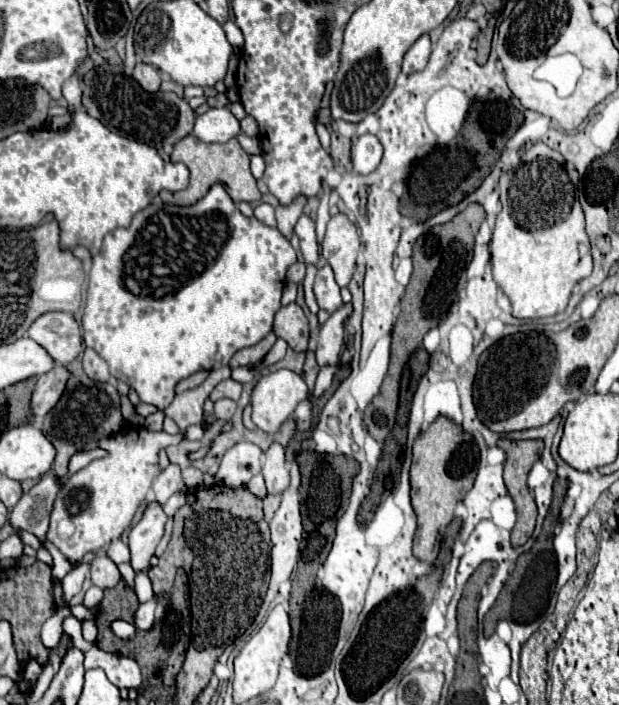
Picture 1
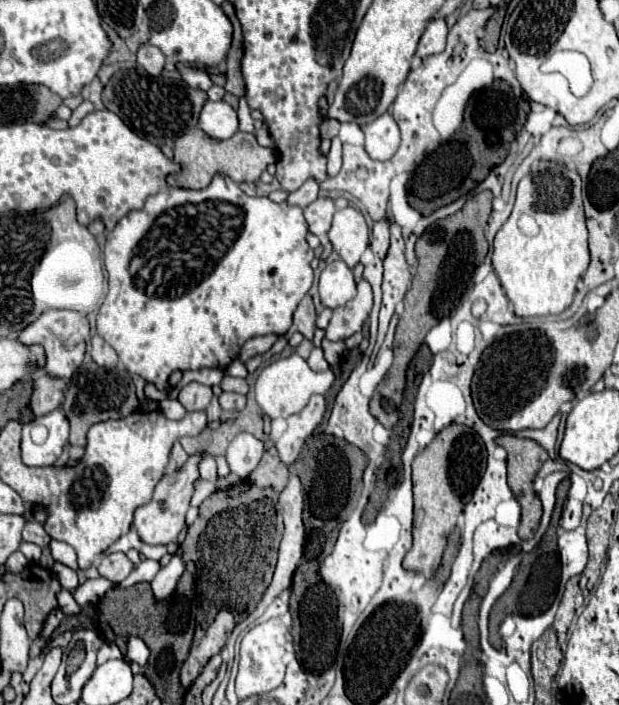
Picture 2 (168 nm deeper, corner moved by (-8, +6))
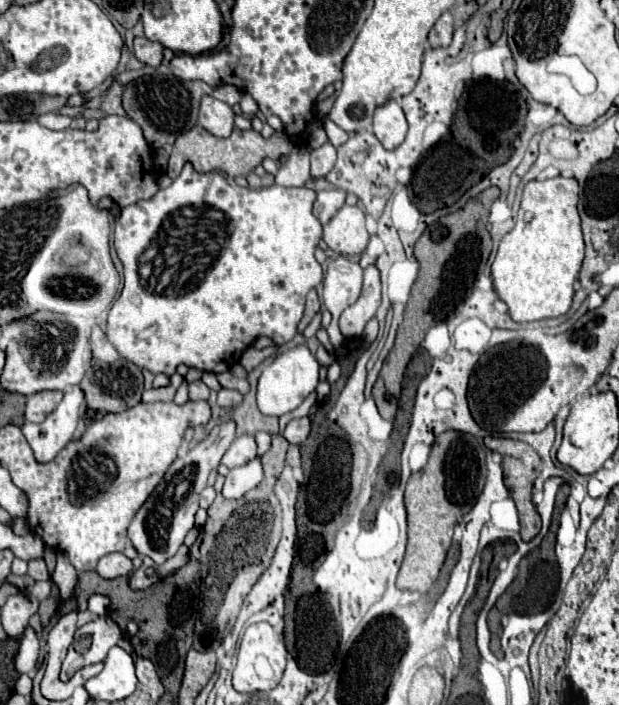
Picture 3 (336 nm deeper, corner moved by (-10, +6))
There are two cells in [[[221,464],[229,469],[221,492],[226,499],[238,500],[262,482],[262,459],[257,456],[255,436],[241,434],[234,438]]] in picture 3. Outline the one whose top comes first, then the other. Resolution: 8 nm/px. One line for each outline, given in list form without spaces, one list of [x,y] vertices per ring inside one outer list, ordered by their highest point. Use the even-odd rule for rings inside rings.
[[[241,434],[234,438],[234,442],[230,445],[226,454],[221,459],[221,464],[224,464],[229,470],[235,467],[246,465],[257,457],[257,444],[255,436],[249,434]]]
[[[257,456],[254,460],[246,463],[246,465],[229,470],[229,473],[225,476],[226,480],[221,492],[224,498],[238,500],[247,491],[255,489],[262,482],[262,468],[261,456]]]

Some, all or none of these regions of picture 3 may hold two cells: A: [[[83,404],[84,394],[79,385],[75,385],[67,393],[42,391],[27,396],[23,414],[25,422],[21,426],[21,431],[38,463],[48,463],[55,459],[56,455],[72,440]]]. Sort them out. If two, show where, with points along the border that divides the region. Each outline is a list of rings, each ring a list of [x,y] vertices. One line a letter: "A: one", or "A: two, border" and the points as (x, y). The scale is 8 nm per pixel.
A: two, border (64, 393), (55, 407), (40, 422), (25, 422)

